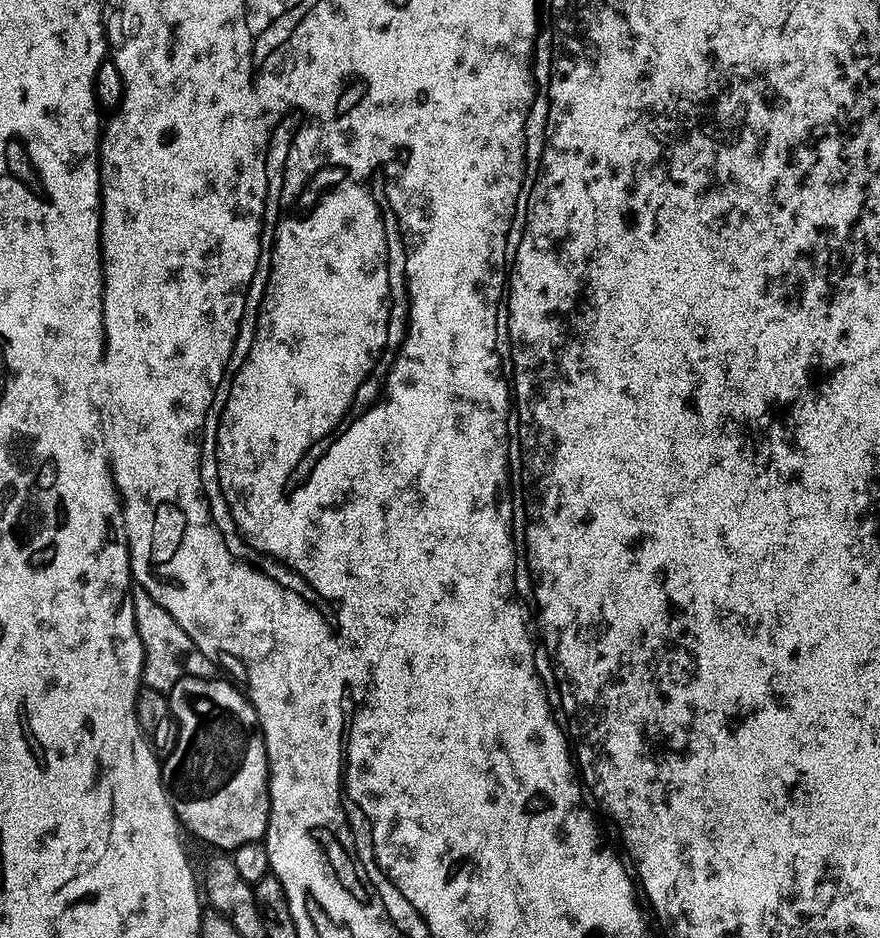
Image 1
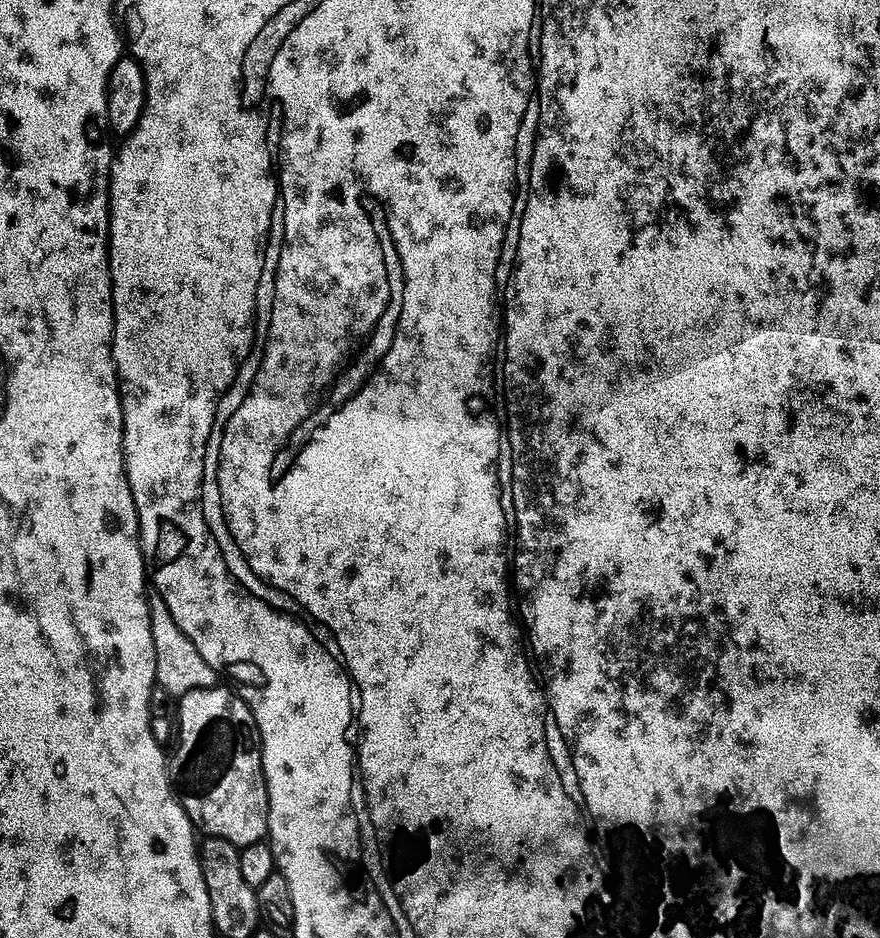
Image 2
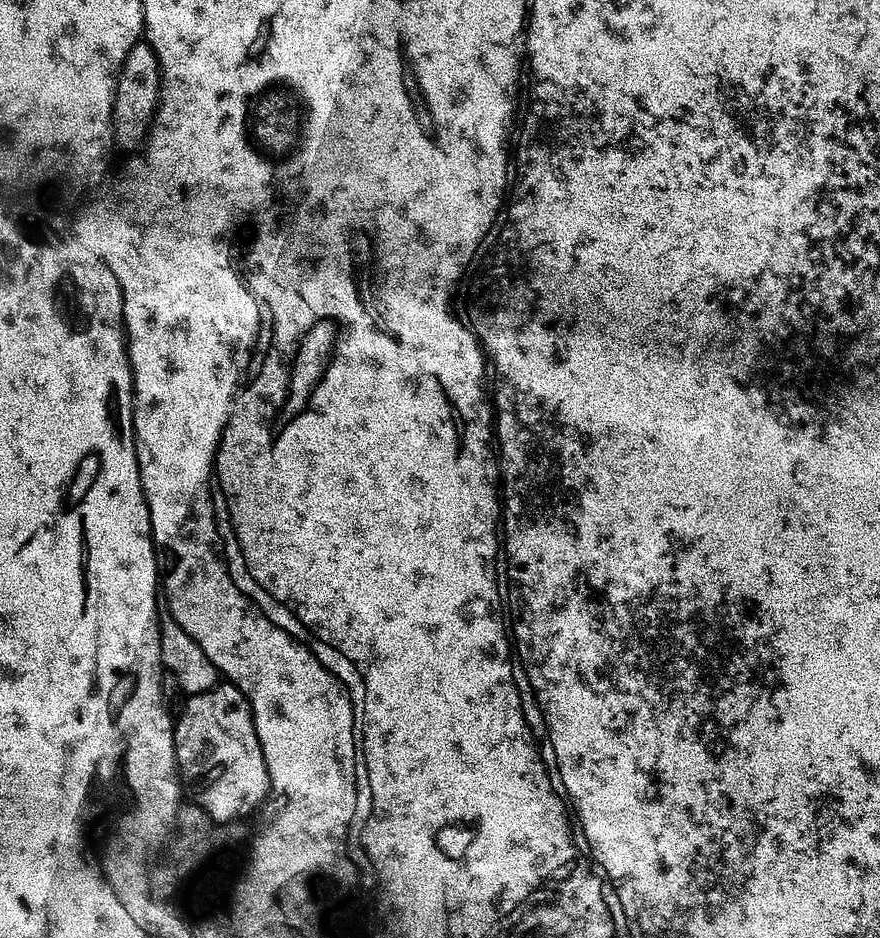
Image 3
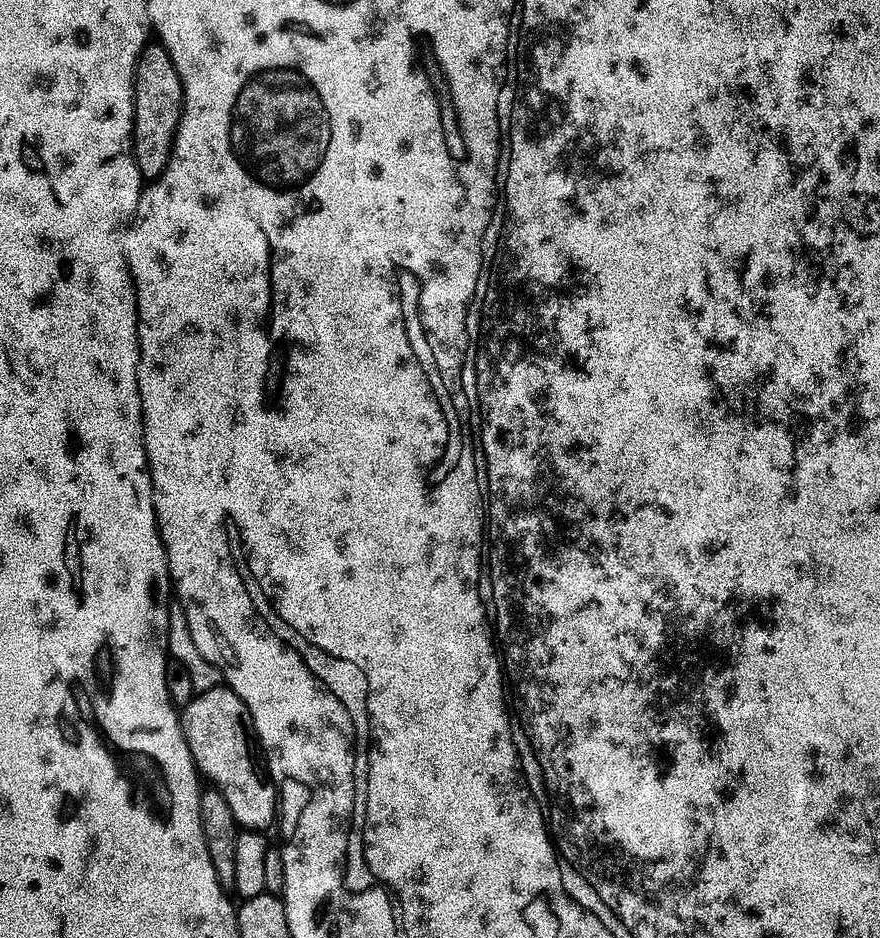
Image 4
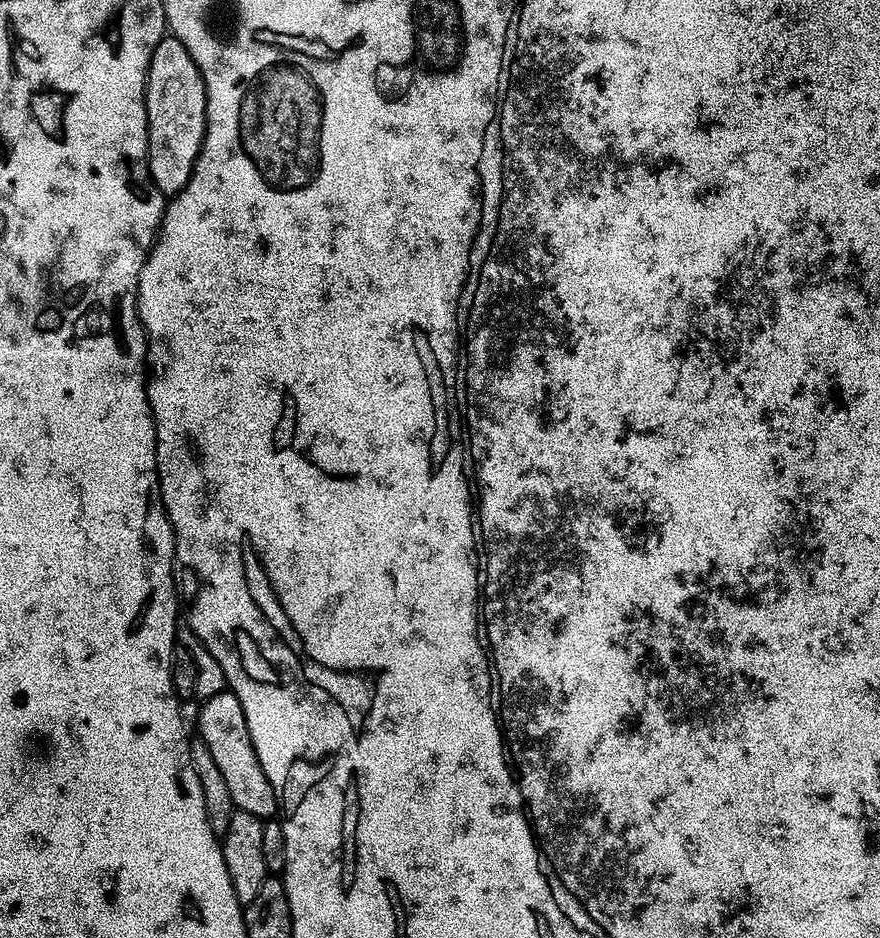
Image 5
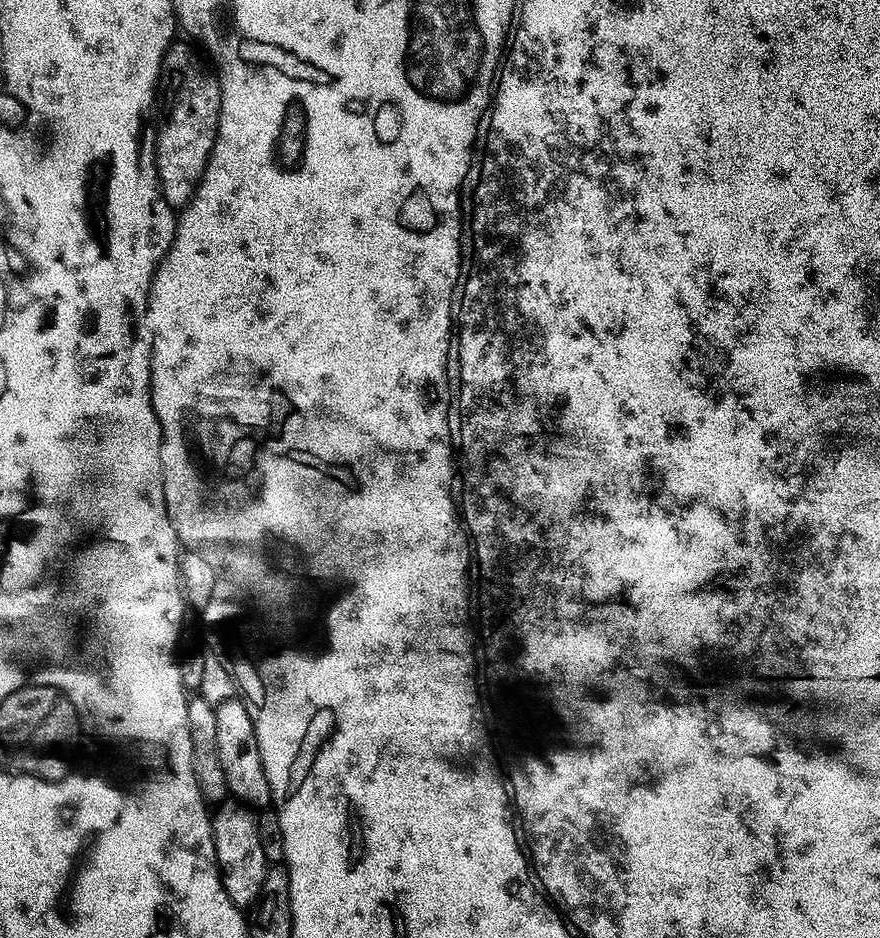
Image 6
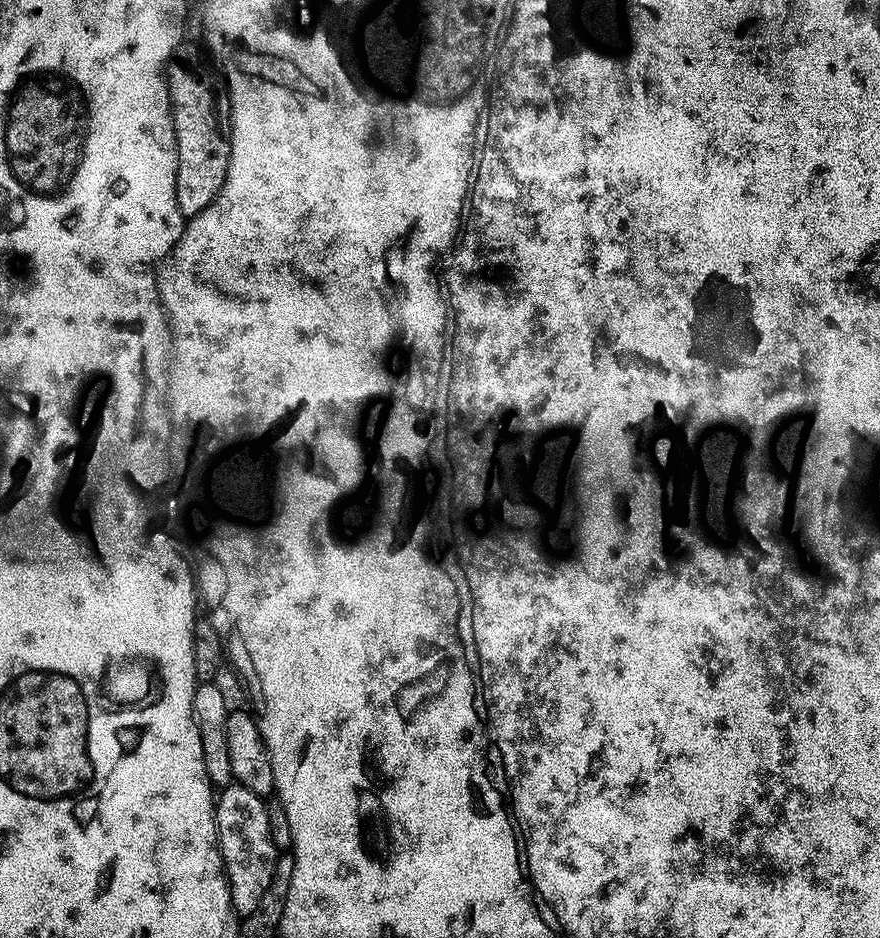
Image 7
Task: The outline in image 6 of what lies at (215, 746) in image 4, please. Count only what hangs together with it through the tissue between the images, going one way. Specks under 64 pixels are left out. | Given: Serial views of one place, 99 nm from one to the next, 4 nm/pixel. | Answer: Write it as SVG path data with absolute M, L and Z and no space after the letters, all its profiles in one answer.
M240 698L222 702L221 705L216 706L216 713L218 714L218 751L222 757L222 770L226 770L229 793L239 803L246 804L253 810L267 809L273 803L270 778L266 778L266 770L262 762L262 750L258 746L258 734L254 730L254 718L250 718L247 703Z

